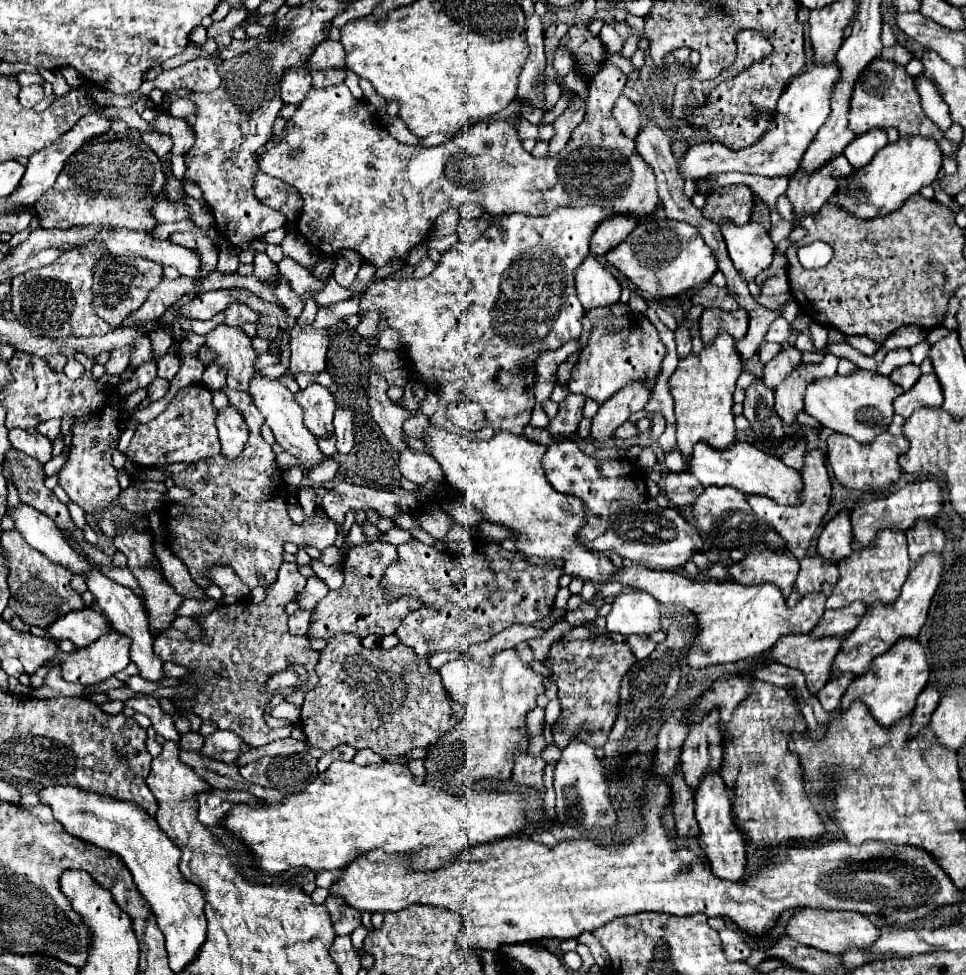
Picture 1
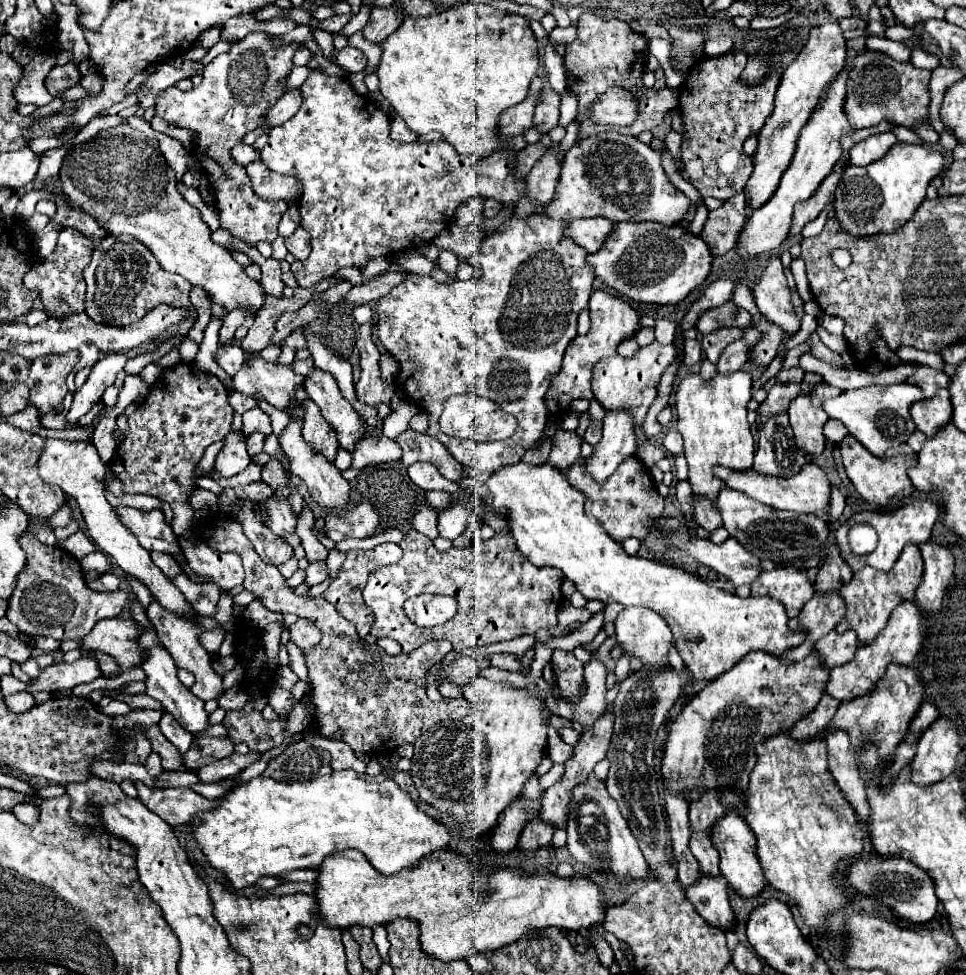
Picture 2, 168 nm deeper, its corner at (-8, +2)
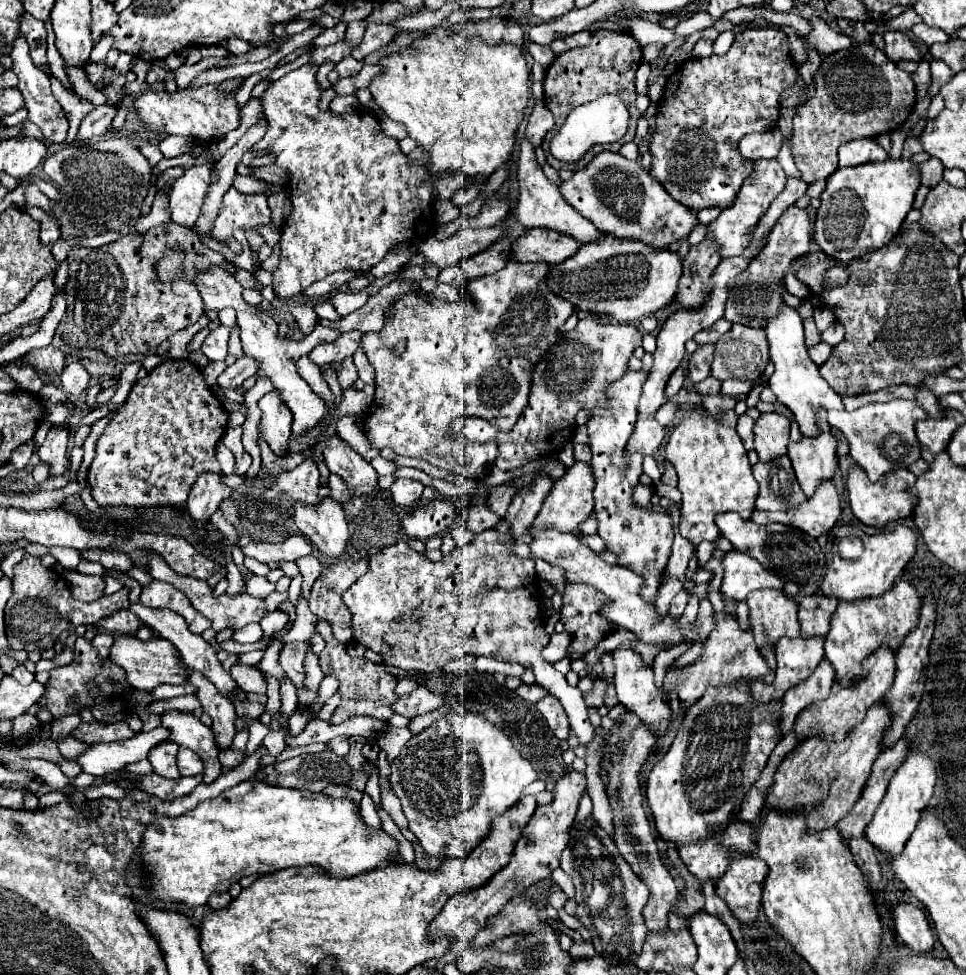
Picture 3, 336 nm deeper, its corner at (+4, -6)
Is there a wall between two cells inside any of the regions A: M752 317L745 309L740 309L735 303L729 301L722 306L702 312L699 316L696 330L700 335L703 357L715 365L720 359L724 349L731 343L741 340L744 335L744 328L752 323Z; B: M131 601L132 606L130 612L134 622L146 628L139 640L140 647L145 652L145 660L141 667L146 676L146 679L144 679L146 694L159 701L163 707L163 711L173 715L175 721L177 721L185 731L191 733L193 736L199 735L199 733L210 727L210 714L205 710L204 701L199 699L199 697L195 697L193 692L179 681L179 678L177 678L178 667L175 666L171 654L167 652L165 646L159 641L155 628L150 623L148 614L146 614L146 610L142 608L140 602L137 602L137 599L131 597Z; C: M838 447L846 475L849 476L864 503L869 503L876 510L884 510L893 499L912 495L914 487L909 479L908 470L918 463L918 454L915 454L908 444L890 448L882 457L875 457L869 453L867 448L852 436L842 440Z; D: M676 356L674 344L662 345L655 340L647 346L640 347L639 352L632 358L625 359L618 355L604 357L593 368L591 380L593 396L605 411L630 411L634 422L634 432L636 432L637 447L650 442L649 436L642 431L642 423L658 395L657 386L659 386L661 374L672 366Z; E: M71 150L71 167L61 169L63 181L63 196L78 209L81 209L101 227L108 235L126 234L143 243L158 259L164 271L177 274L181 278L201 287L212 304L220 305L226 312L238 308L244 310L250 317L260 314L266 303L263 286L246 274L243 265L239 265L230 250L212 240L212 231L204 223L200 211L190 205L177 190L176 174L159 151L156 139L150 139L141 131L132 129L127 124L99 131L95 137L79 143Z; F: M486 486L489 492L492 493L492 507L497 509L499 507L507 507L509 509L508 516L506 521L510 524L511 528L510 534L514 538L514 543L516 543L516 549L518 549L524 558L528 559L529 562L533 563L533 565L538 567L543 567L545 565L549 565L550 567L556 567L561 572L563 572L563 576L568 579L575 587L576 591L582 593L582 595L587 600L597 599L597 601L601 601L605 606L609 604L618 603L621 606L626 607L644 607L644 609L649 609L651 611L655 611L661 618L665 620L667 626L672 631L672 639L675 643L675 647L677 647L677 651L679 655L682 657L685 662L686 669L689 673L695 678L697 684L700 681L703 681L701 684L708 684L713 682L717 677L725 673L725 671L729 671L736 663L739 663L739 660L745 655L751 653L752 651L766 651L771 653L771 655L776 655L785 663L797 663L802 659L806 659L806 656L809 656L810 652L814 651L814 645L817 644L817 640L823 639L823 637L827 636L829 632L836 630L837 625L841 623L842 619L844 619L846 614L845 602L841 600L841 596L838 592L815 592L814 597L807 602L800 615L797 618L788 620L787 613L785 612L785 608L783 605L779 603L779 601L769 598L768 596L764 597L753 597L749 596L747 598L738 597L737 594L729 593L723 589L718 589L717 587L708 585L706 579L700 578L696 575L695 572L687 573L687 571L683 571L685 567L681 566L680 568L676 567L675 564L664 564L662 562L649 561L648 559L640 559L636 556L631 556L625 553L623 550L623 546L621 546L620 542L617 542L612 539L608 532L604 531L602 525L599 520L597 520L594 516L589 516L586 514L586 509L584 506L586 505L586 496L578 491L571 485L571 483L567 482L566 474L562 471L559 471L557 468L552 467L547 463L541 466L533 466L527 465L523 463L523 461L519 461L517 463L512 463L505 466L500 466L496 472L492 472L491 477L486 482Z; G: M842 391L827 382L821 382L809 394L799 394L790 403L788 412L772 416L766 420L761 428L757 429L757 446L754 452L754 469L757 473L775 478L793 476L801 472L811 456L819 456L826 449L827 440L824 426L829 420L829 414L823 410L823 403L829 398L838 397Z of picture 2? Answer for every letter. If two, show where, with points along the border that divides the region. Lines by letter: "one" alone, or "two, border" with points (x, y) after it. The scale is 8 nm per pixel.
A: two, border (743, 330), (738, 327), (721, 327), (700, 335)
B: one
C: one
D: one
E: one
F: two, border (788, 620), (790, 627), (802, 631), (805, 636), (781, 658)
G: two, border (787, 413), (793, 434), (793, 442), (809, 456)

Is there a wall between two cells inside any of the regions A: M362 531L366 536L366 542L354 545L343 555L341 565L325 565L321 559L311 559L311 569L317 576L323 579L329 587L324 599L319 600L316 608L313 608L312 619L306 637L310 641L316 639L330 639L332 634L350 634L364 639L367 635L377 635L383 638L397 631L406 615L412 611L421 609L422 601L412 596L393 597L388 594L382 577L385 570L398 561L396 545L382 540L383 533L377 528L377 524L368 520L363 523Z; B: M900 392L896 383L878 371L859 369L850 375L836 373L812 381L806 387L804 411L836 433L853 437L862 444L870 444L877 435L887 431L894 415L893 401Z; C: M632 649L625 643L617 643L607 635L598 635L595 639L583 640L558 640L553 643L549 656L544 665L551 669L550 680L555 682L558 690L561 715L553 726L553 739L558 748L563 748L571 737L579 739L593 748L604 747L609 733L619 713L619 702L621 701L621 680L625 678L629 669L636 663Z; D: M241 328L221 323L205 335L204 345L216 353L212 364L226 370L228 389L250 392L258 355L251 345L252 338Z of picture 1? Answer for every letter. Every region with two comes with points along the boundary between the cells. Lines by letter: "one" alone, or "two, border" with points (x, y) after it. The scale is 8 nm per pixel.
A: two, border (341, 565), (343, 582), (338, 588), (329, 590)
B: one
C: one
D: one

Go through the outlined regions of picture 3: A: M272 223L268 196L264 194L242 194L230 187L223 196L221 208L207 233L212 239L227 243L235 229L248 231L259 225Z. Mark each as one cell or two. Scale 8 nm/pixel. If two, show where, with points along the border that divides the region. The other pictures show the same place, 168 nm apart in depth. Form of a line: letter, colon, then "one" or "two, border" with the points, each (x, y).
A: one

